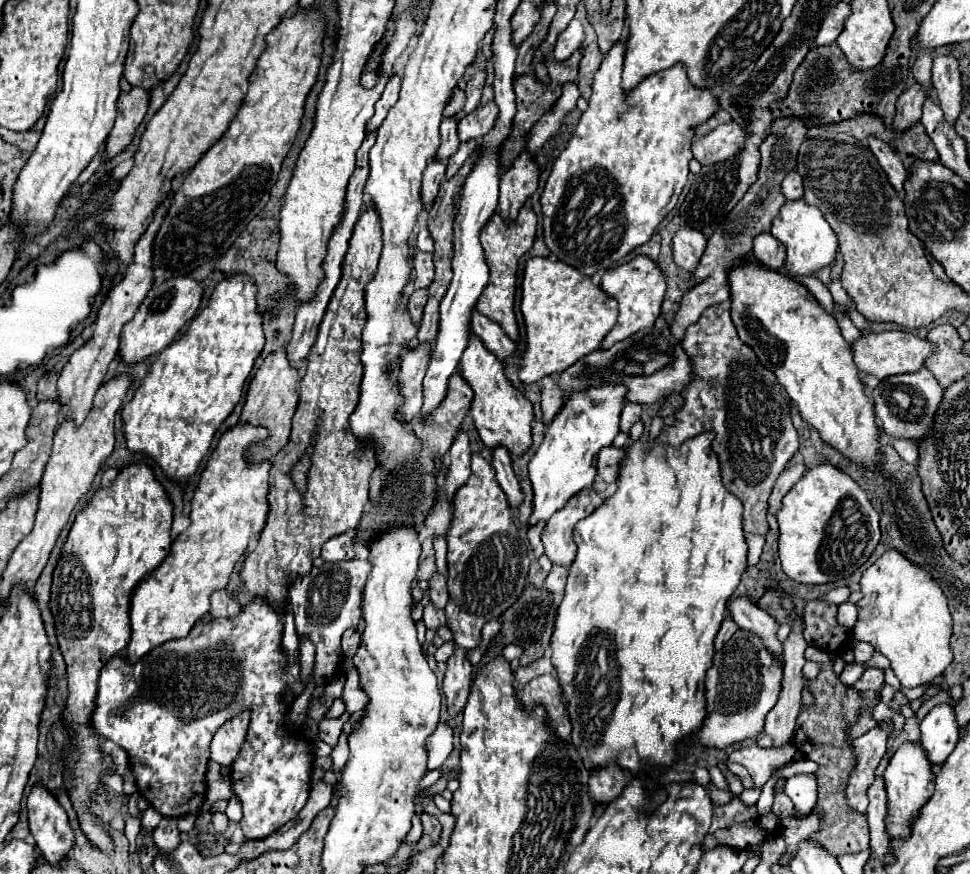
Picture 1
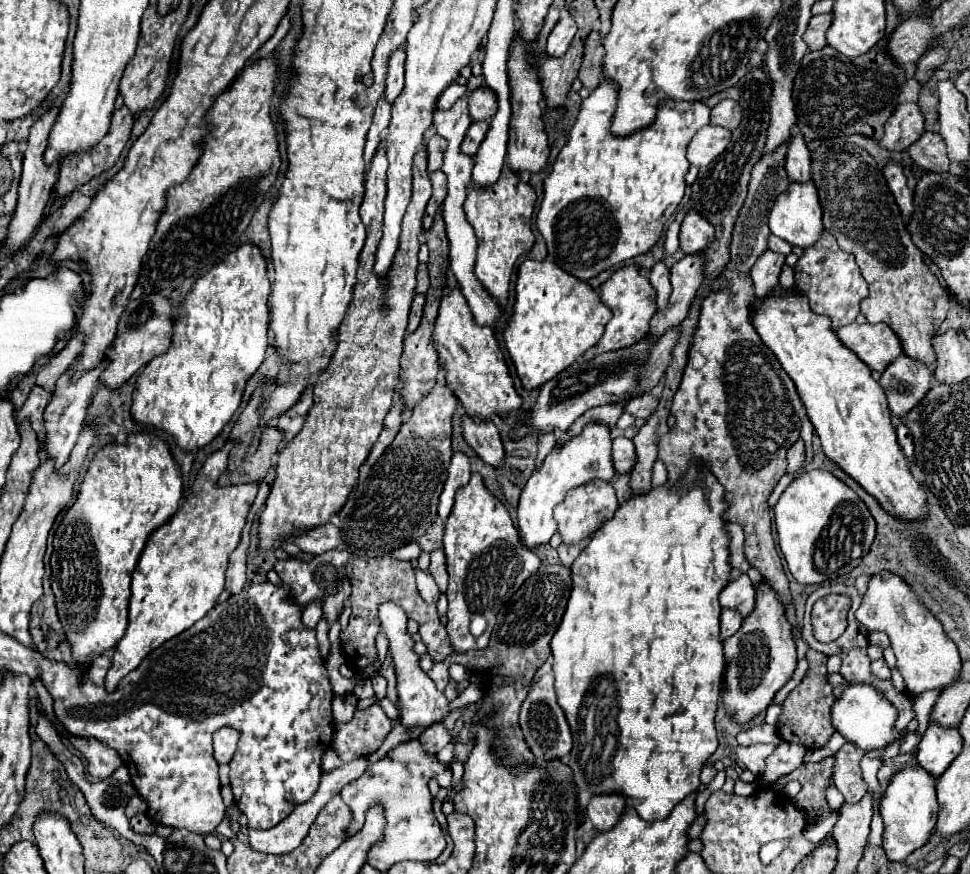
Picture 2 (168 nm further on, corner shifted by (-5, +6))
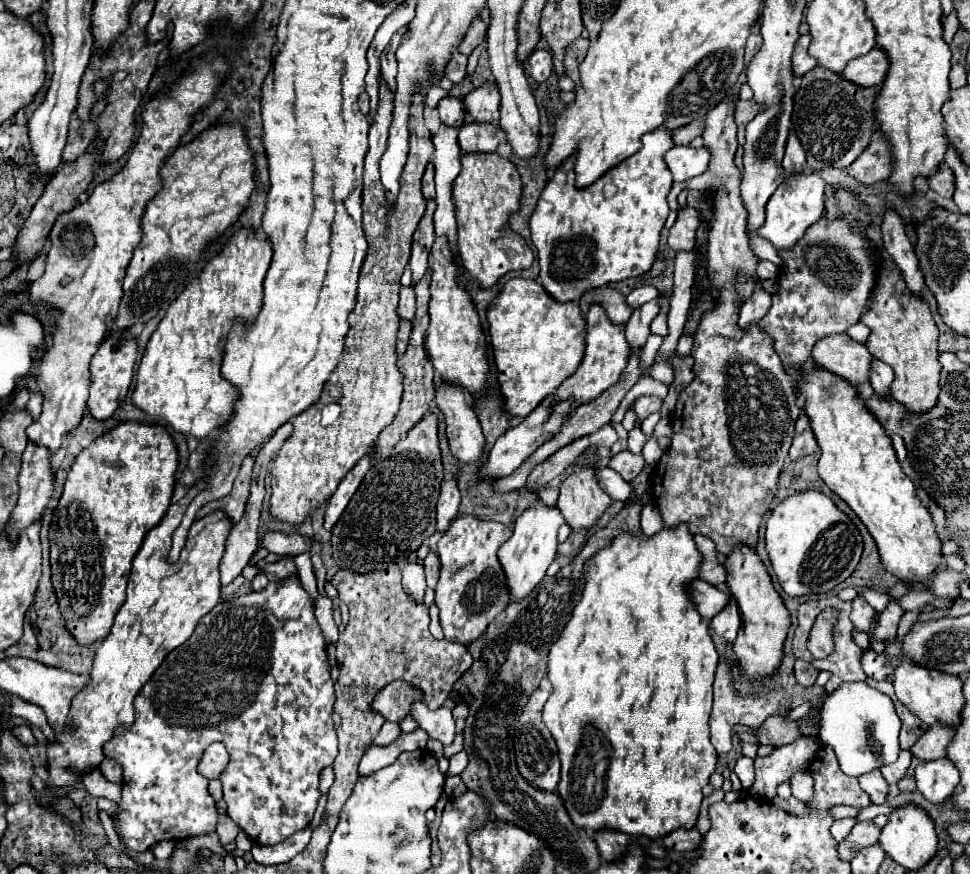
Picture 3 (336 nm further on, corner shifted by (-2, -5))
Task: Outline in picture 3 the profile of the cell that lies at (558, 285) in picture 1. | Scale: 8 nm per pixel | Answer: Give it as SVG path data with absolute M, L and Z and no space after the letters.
M509 279L499 297L495 297L487 307L489 335L493 345L493 361L497 367L499 393L503 397L503 409L511 417L527 417L543 399L553 395L553 391L579 367L583 359L583 315L577 303L559 303L535 281L535 279Z

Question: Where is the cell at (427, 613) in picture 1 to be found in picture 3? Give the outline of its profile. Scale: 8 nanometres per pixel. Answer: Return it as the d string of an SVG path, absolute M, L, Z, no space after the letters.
M407 563L403 567L403 589L413 601L423 601L425 593L425 573L421 563Z

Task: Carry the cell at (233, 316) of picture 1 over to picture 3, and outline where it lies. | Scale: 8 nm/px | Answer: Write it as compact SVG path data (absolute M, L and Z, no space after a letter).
M243 227L235 235L231 235L229 243L223 247L219 255L207 261L201 275L189 281L183 293L169 305L165 317L161 319L145 347L133 389L133 403L139 409L143 409L147 415L155 419L169 423L175 431L181 431L183 435L191 433L197 439L205 439L211 431L219 429L223 421L227 421L237 397L237 389L221 377L221 355L225 347L225 337L231 331L235 319L251 323L259 313L263 299L263 277L267 275L269 263L269 239L257 239L253 229Z

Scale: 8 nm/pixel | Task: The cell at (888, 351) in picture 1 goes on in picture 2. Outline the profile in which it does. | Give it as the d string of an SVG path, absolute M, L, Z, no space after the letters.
M848 324L836 330L838 338L858 354L858 358L872 370L884 372L888 364L898 360L904 352L898 334L882 324Z

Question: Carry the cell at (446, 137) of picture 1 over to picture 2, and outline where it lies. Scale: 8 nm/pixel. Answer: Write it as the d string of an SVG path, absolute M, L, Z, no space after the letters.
M434 134L428 142L426 142L426 152L428 152L428 170L438 170L442 166L442 156L448 148L448 140L442 138L440 134Z

